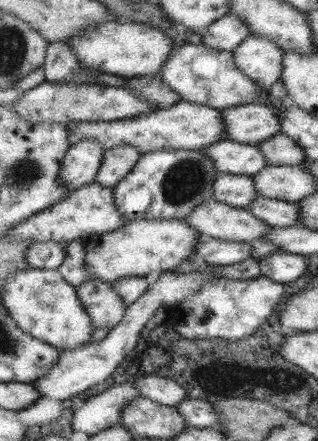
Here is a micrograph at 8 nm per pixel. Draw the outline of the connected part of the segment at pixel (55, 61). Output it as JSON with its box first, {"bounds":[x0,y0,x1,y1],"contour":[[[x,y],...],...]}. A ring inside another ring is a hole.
{"bounds":[45,42,81,83],"contour":[[[49,42],[46,48],[45,81],[50,83],[68,83],[68,78],[74,73],[81,73],[80,63],[72,48],[64,42]]]}

